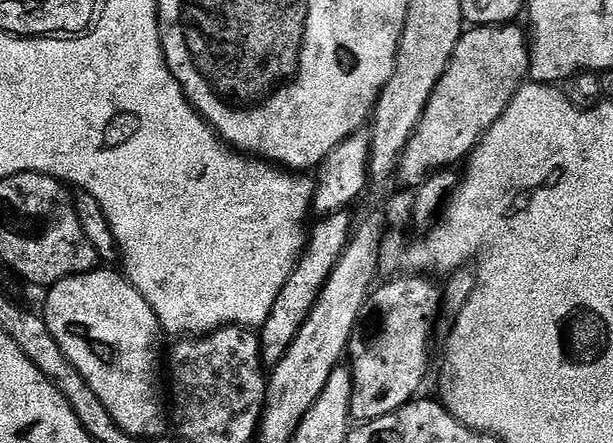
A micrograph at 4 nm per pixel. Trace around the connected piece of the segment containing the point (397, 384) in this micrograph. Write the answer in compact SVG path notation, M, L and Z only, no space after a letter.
M404 276L393 277L396 278L393 282L377 285L369 293L356 331L352 333L350 408L353 419L360 424L392 414L413 401L421 393L420 385L428 374L428 345L434 342L441 287L435 286L428 276L400 277Z

